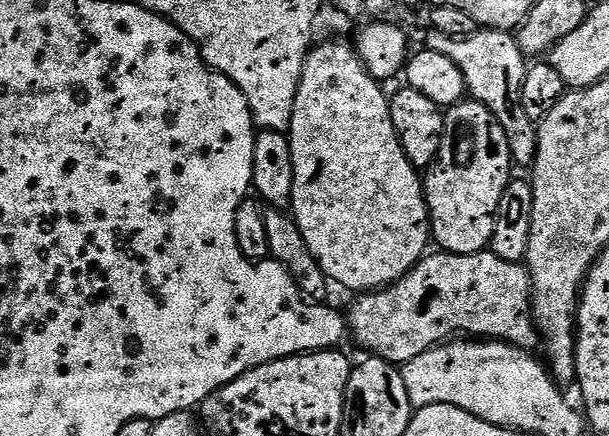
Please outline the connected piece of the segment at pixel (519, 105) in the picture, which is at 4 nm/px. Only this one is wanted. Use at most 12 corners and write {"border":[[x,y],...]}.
{"border":[[509,31],[430,34],[454,60],[467,93],[498,116],[515,165],[536,160],[526,112],[530,62]]}

